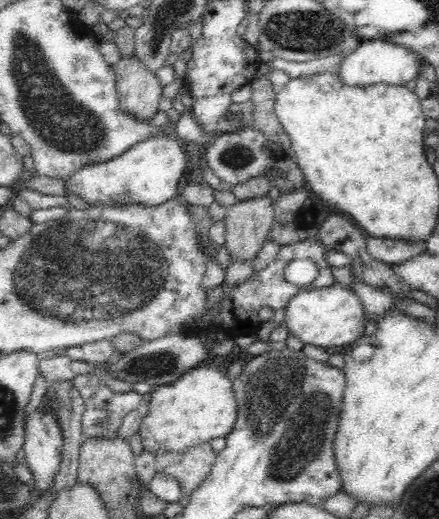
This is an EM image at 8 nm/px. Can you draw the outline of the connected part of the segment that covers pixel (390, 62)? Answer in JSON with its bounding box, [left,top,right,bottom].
[337,40,423,86]

